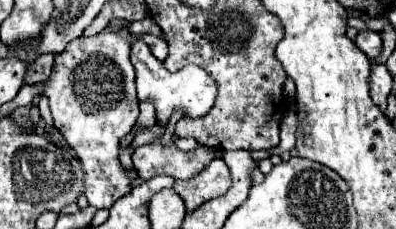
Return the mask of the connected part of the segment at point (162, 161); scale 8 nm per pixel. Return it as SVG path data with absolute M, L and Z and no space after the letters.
M154 141L152 145L144 145L134 151L134 167L142 179L150 179L154 175L190 179L216 157L220 155L203 145L194 151L184 152L176 147L162 147L160 141Z

